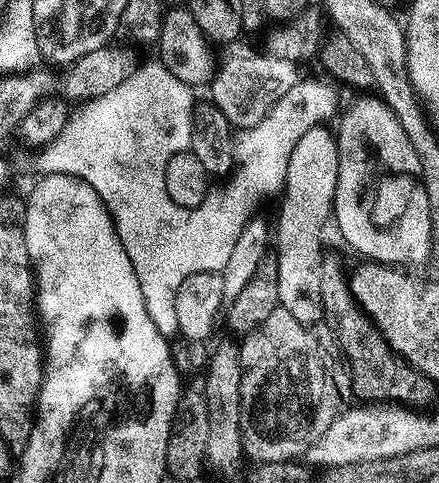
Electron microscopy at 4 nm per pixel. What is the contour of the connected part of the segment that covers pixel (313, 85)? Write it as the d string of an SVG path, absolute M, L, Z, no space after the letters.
M161 62L153 63L144 65L139 72L137 69L102 97L87 100L75 107L59 136L37 153L39 156L34 164L42 174L62 172L66 176L77 176L96 192L102 205L110 212L114 230L128 254L128 262L132 262L132 270L136 270L136 282L140 282L140 294L144 294L144 306L148 306L152 322L156 322L156 330L167 338L174 338L179 335L176 290L180 290L180 282L197 272L220 274L224 270L242 228L254 214L257 200L283 189L290 152L296 142L310 128L329 121L336 108L338 86L328 78L299 79L296 86L278 99L256 126L235 133L231 145L236 165L230 174L232 184L208 192L199 208L181 208L166 191L164 174L170 159L190 147L196 123L194 96L190 93L193 92L191 85L180 82L180 78L176 78L176 74L172 74L172 70L165 68Z

